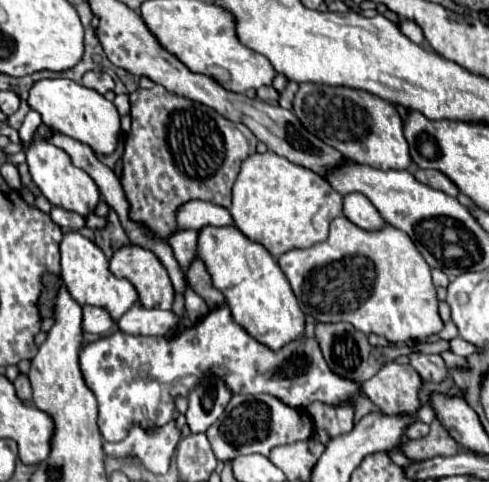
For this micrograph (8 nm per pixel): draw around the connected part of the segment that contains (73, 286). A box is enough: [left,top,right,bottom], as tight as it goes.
[60,231,138,321]

